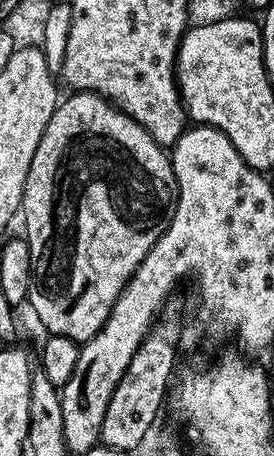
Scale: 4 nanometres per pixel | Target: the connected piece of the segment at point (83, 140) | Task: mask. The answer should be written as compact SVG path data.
M83 92L69 93L69 98L57 105L56 111L50 116L46 128L42 132L42 140L38 140L38 148L34 152L34 160L30 160L30 172L24 185L24 201L22 203L22 218L24 214L23 233L28 239L30 248L30 264L32 265L32 283L28 293L27 305L32 306L36 318L48 329L49 335L66 336L78 344L89 342L93 336L106 324L118 296L124 291L124 286L134 276L138 264L148 255L148 250L164 233L172 219L174 209L174 187L176 177L172 174L172 160L162 147L153 140L150 132L142 128L130 116L116 109L107 102L101 94L86 94Z

